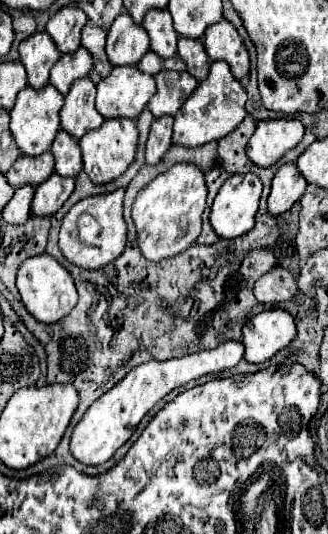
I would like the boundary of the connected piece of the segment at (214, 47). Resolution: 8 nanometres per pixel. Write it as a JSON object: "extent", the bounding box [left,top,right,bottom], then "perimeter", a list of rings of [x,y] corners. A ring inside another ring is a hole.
{"extent":[203,21,249,79],"perimeter":[[[219,21],[219,25],[211,25],[203,39],[205,51],[211,61],[223,59],[229,63],[235,79],[243,79],[249,75],[249,53],[237,33],[237,29],[227,21]]]}

